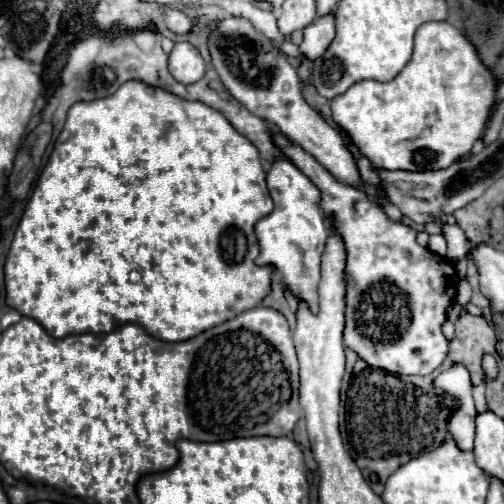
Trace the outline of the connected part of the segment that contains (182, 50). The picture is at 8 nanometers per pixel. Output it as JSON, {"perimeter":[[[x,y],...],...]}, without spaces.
{"perimeter":[[[178,42],[174,50],[170,52],[168,68],[176,80],[182,84],[192,84],[202,80],[206,72],[206,64],[200,56],[200,52],[190,42]]]}

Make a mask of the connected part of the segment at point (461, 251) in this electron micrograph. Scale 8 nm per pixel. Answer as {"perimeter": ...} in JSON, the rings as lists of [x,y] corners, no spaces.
{"perimeter":[[[442,226],[442,234],[448,242],[448,260],[460,260],[464,258],[468,252],[470,252],[470,246],[468,246],[468,240],[462,232],[460,226]]]}

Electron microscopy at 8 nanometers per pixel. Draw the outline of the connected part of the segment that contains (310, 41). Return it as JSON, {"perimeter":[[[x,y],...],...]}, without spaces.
{"perimeter":[[[326,14],[316,18],[308,28],[304,28],[304,42],[300,44],[300,52],[316,60],[316,56],[322,56],[328,48],[328,44],[334,40],[336,34],[336,20],[334,14]]]}

